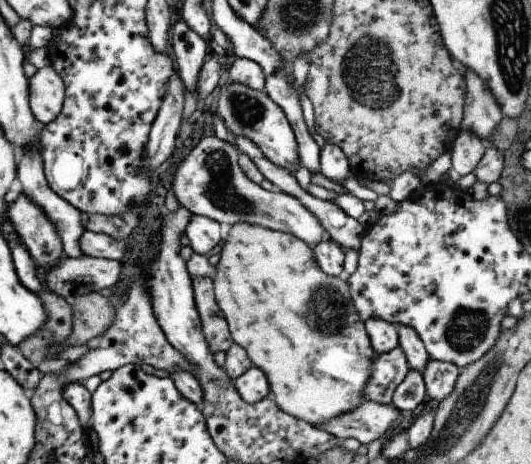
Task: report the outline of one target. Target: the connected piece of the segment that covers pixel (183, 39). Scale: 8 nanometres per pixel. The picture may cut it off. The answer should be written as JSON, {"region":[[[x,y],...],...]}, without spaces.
{"region":[[[179,19],[172,26],[172,50],[178,62],[176,74],[180,76],[186,90],[195,91],[200,69],[203,67],[208,42],[198,33],[190,30],[184,19]]]}

